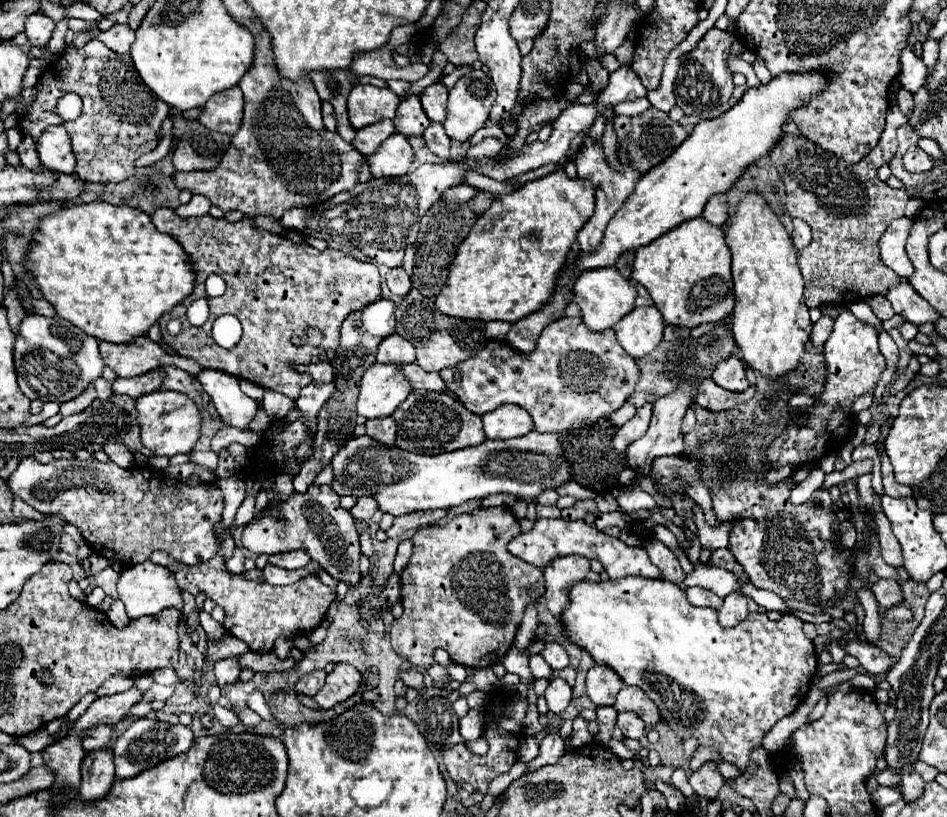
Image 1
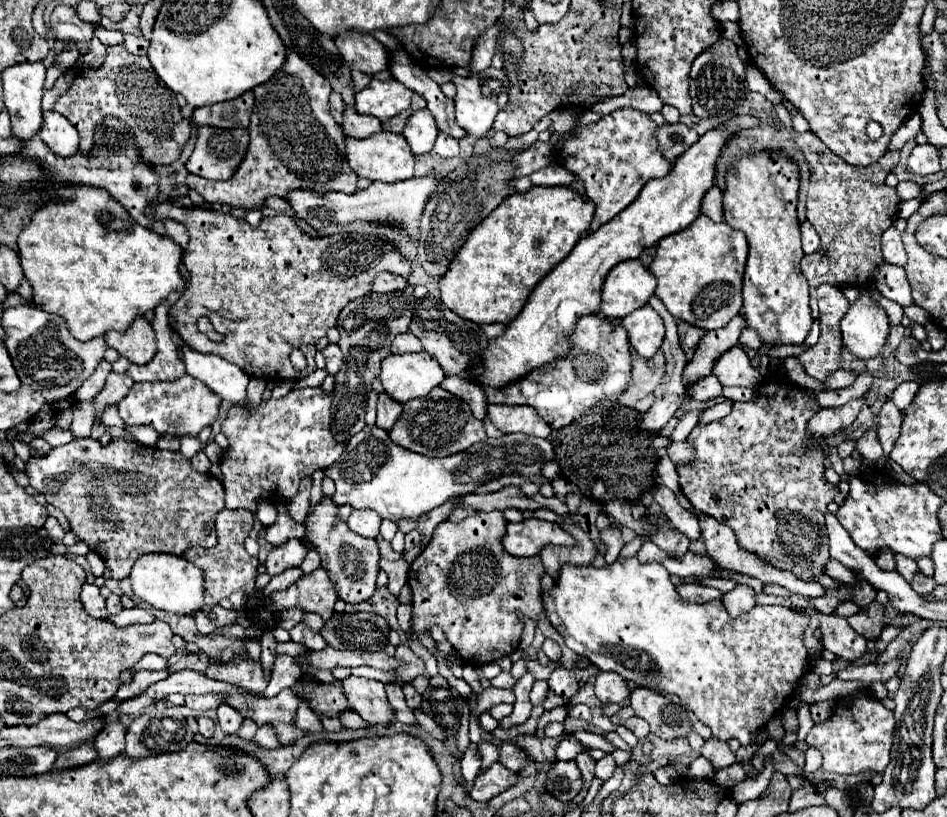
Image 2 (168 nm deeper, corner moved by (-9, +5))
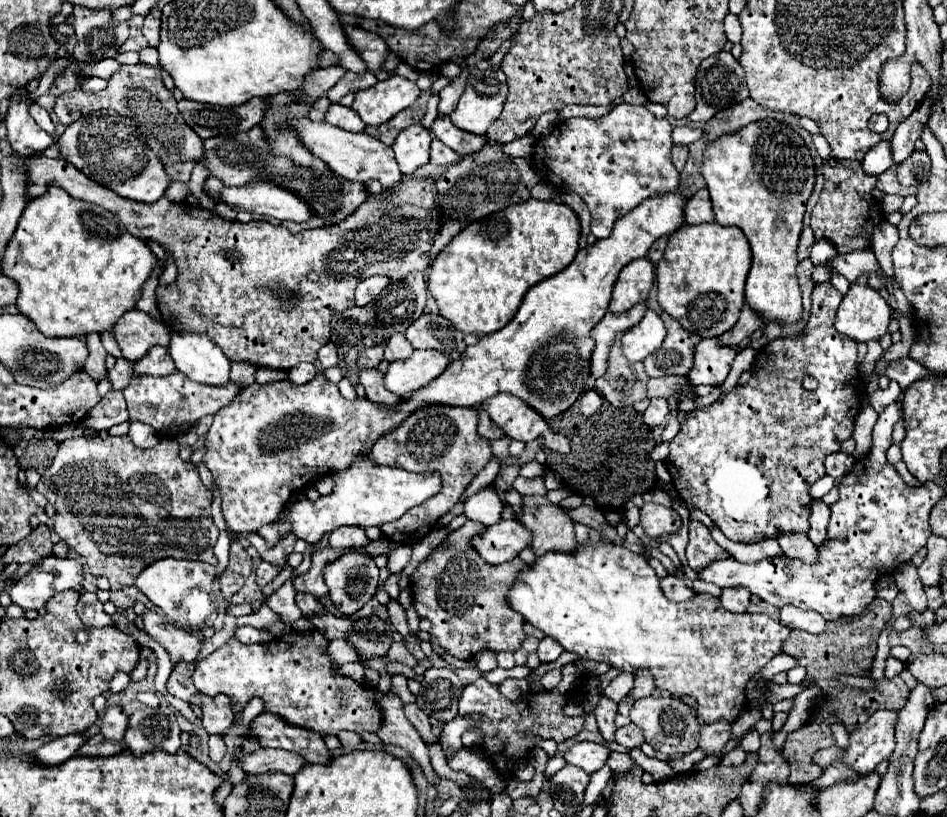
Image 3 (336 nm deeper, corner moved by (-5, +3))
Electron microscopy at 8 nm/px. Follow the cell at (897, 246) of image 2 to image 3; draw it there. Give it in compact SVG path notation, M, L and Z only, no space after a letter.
M883 220L879 226L875 226L873 230L873 240L871 240L871 250L877 256L877 262L881 266L881 270L885 272L885 276L893 278L893 262L891 262L891 250L897 244L897 228L893 224L889 224L887 220Z

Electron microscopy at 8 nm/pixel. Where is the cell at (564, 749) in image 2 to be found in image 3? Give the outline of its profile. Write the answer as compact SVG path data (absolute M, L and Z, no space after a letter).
M577 742L569 752L565 752L565 760L567 760L567 764L583 768L587 774L593 774L605 766L609 754L611 754L611 750L603 744Z

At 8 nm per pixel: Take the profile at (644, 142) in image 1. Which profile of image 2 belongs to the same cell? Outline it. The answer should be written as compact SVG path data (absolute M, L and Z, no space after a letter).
M675 122L675 124L663 124L655 130L655 138L659 144L659 150L663 154L663 158L667 160L677 160L691 144L695 144L699 140L699 134L689 128L683 122Z

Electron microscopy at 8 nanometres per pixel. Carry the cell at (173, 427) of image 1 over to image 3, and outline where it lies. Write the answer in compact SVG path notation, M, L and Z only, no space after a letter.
M173 372L161 378L155 376L133 376L129 386L123 390L131 420L141 420L153 426L161 436L175 436L183 430L189 430L199 418L215 414L221 408L229 406L233 398L241 392L241 386L227 382L225 386L207 386L189 380L181 372Z

